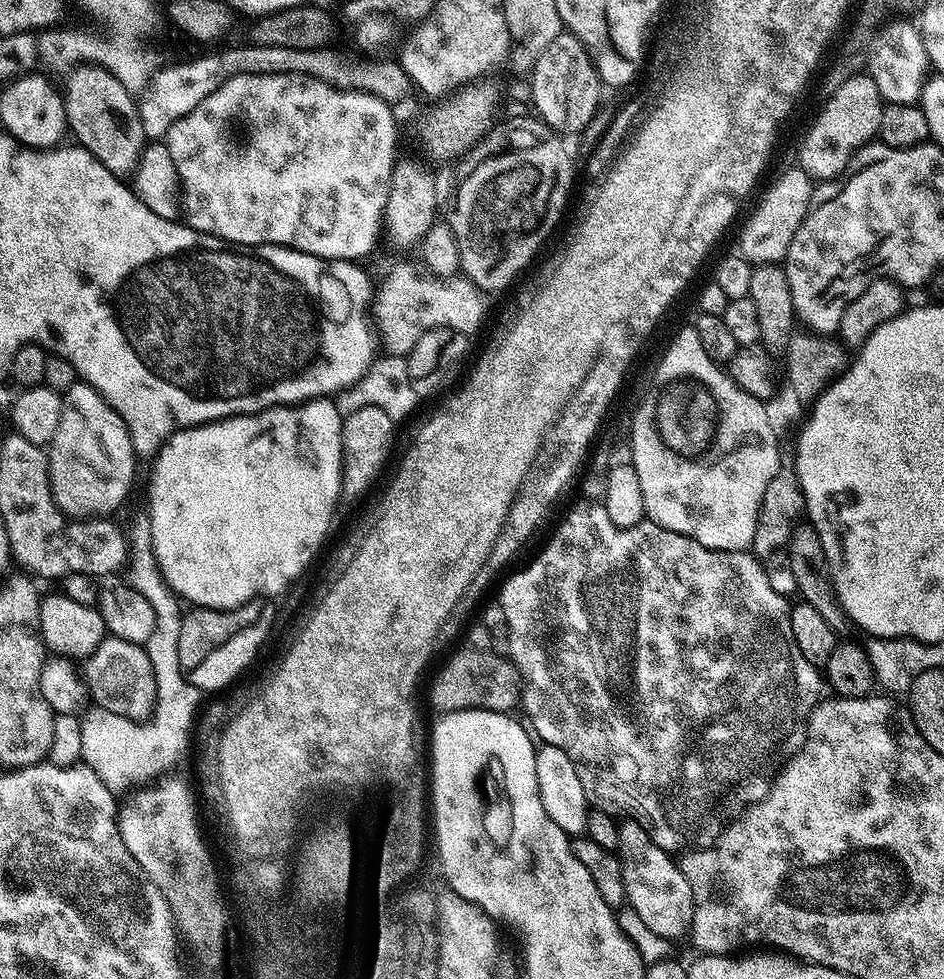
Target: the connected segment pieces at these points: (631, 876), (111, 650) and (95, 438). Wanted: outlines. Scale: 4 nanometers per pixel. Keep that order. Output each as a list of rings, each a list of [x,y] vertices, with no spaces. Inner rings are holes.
[[[625,819],[620,824],[620,846],[618,857],[624,870],[625,894],[631,911],[636,912],[643,922],[646,922],[654,934],[666,941],[675,942],[689,935],[692,931],[692,919],[694,918],[694,898],[692,887],[686,878],[683,867],[676,864],[671,855],[663,852],[648,836],[648,832],[637,820]]]
[[[109,635],[93,652],[83,657],[82,664],[82,681],[95,707],[105,708],[119,716],[129,716],[137,722],[149,715],[156,700],[156,679],[147,651],[141,645]]]
[[[72,384],[62,399],[61,421],[46,448],[52,497],[69,518],[111,515],[125,500],[136,476],[138,453],[126,422],[89,384]]]

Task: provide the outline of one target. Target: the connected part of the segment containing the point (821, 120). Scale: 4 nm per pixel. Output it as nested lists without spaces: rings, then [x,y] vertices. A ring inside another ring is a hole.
[[[859,74],[843,82],[842,86],[823,103],[808,124],[805,141],[798,149],[804,157],[804,165],[813,181],[832,180],[840,175],[843,177],[849,171],[848,163],[855,158],[856,151],[866,147],[871,140],[877,139],[885,103],[878,86],[874,86],[871,75],[868,74]]]

